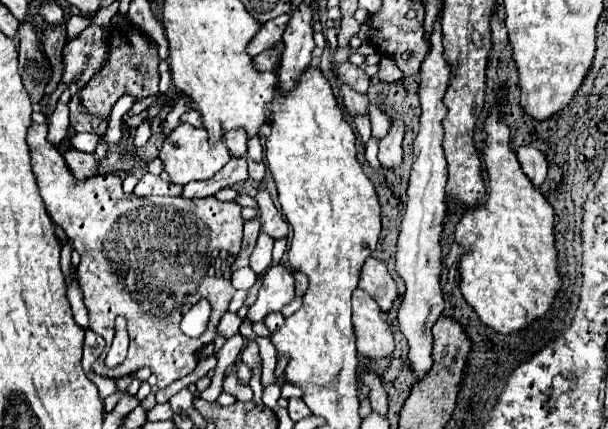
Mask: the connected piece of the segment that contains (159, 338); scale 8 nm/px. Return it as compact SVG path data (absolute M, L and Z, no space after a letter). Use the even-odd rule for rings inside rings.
M30 124L30 128L28 128L28 148L30 148L30 156L32 156L32 170L34 170L34 176L36 176L36 182L38 182L38 188L40 188L40 196L42 196L42 200L44 200L44 204L46 204L46 210L48 210L50 218L52 218L58 226L64 228L64 232L66 232L66 236L68 236L72 248L80 254L80 266L78 266L76 272L78 272L78 284L80 284L80 288L82 288L84 306L86 306L88 318L90 318L90 330L96 332L96 334L100 334L100 336L106 340L106 348L104 348L104 352L98 356L98 360L92 364L92 370L94 370L98 376L120 378L120 376L124 376L124 374L134 372L134 368L144 368L144 366L148 366L148 368L154 372L154 376L158 378L158 388L166 388L166 386L170 386L174 380L184 378L186 374L190 374L190 372L196 368L196 364L198 364L198 358L194 356L196 350L204 348L208 342L212 342L212 340L216 338L216 324L218 324L220 318L226 314L228 304L230 304L230 300L232 300L232 296L234 296L234 292L236 292L234 286L232 286L232 282L230 282L228 278L222 278L222 276L216 274L216 270L214 270L214 254L220 252L220 250L226 250L230 256L234 256L234 254L230 252L230 248L236 248L236 258L238 258L240 242L242 242L242 226L244 226L244 220L242 220L242 216L240 216L240 206L238 206L236 202L216 200L214 196L190 198L190 200L188 200L188 198L162 198L162 196L138 198L138 196L134 196L134 194L124 194L124 192L122 192L122 178L116 176L116 174L110 174L110 172L100 172L100 174L96 174L96 176L92 176L92 178L88 178L88 180L76 180L76 178L72 176L72 172L68 170L68 166L64 164L62 154L46 140L46 136L48 136L48 126L46 126L46 124ZM200 300L208 300L210 306L212 306L210 322L208 322L206 332L204 332L200 338L188 338L184 332L180 332L180 320L182 320L182 316L184 316L196 302L200 302ZM120 314L126 316L126 320L128 320L128 324L126 324L126 330L128 330L128 334L130 334L128 356L126 356L126 360L124 360L118 368L104 368L104 354L106 354L106 350L110 348L112 338L114 338L114 320L116 320L116 316L120 316Z

